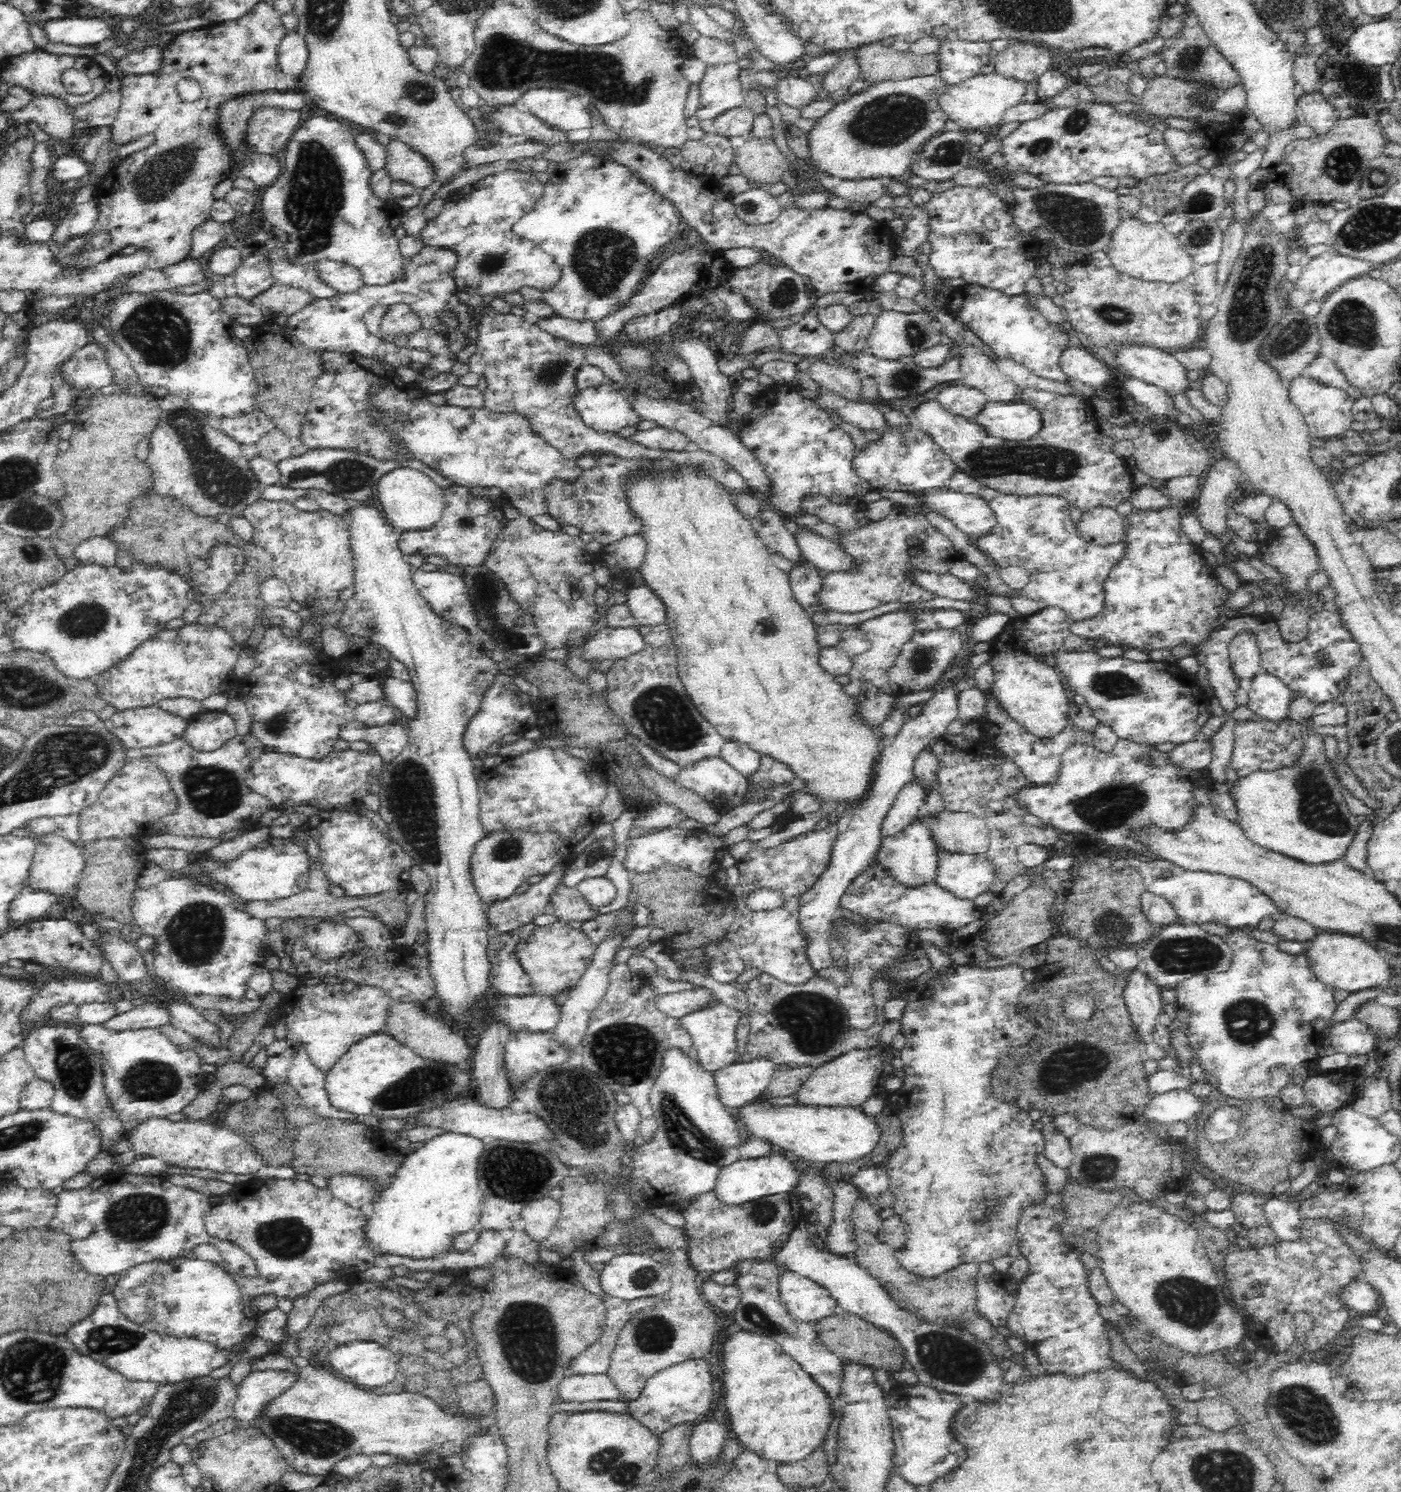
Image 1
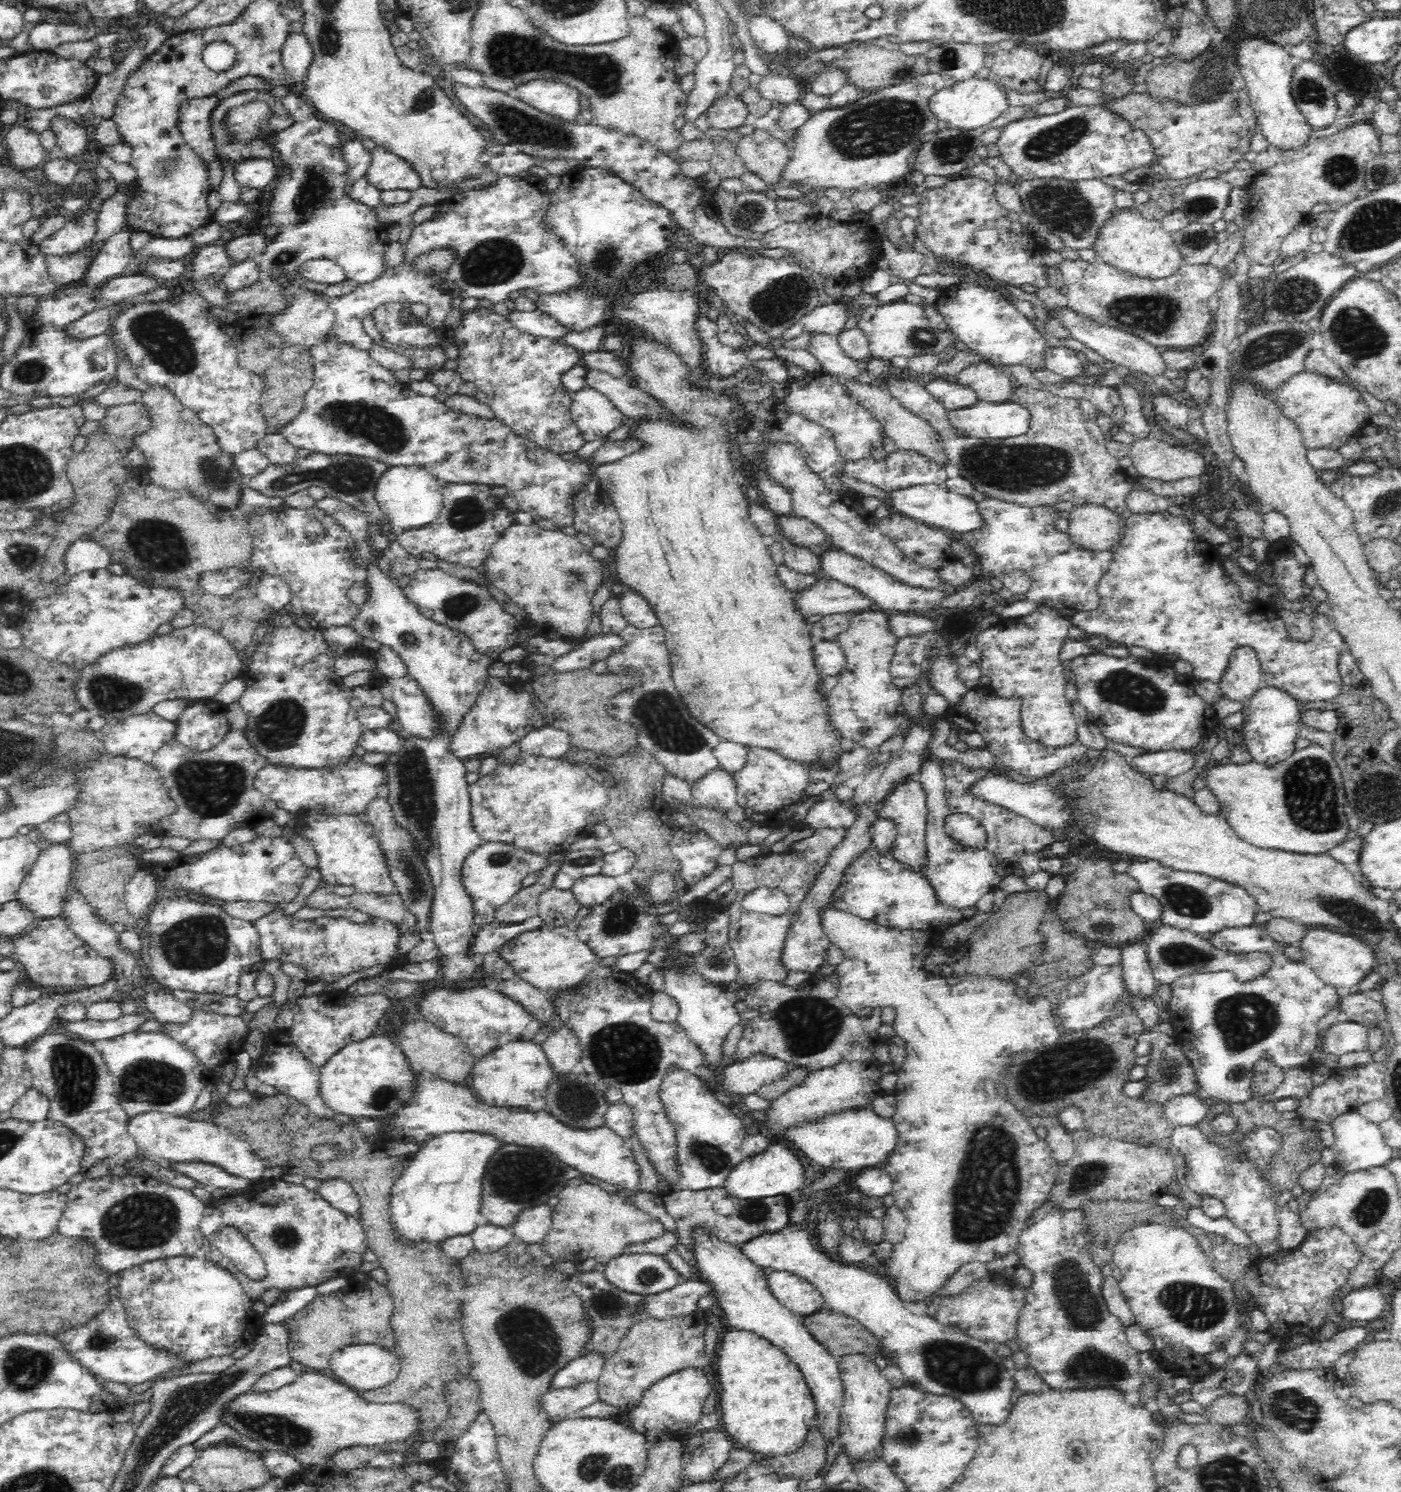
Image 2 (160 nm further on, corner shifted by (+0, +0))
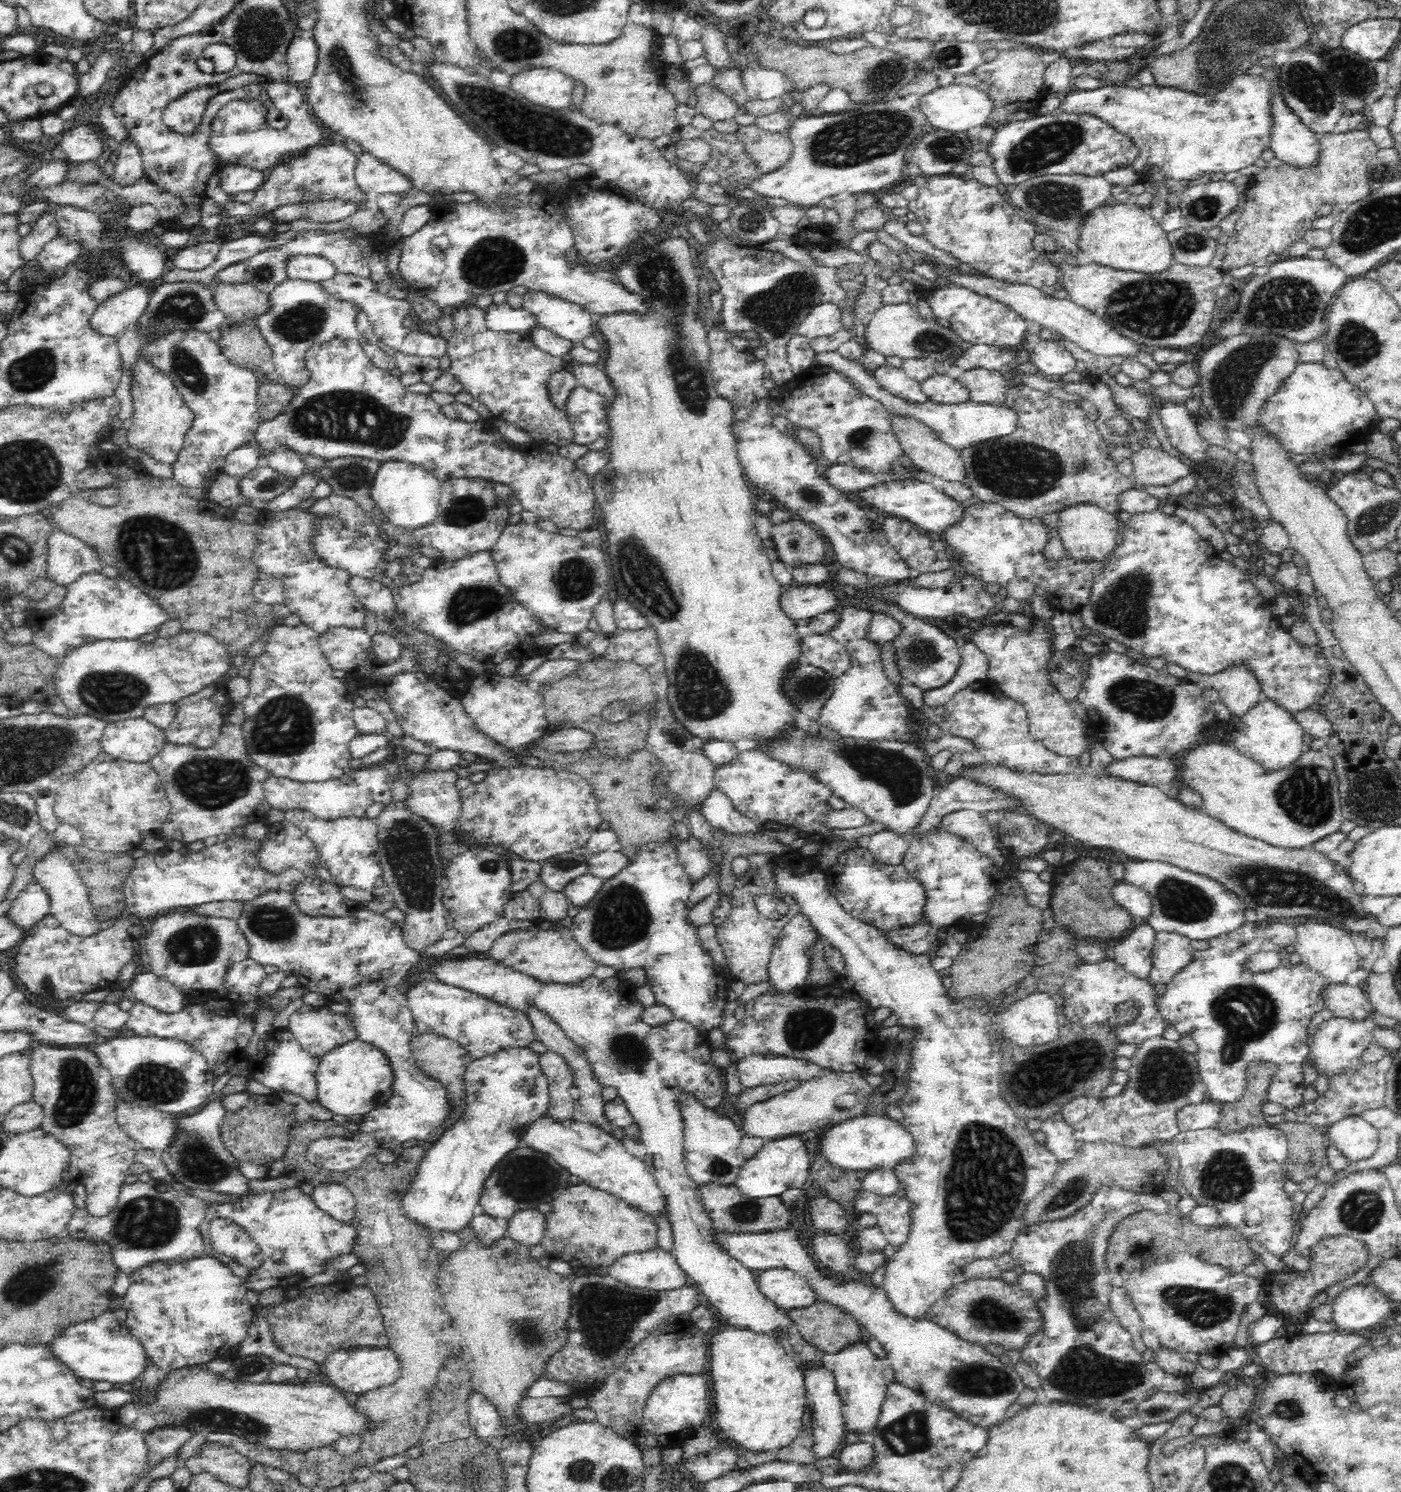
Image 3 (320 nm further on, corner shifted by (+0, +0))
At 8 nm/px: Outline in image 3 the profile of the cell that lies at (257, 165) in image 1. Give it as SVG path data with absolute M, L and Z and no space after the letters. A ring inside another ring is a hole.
M242 164L228 165L218 174L220 187L228 195L235 192L256 191L266 182L267 178L267 171Z

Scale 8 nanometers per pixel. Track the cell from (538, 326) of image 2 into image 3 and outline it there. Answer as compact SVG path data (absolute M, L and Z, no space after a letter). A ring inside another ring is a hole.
M505 302L492 303L486 308L486 324L490 330L514 332L530 335L530 332L540 327L534 313L524 308L512 308Z

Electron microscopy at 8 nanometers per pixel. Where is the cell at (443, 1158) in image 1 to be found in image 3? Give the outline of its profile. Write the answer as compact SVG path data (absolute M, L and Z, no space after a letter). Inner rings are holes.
M510 1047L473 1059L465 1074L463 1091L467 1109L463 1118L441 1131L426 1145L426 1154L401 1196L401 1209L408 1220L435 1233L459 1233L471 1224L472 1218L479 1213L480 1196L486 1179L494 1167L519 1144L517 1131L530 1121L547 1115L551 1106L550 1085L542 1072L539 1055L529 1047Z

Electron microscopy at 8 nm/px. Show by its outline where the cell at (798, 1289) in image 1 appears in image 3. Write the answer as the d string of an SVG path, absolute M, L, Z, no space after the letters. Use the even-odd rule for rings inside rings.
M786 1268L761 1271L757 1281L762 1294L788 1312L809 1308L817 1301L810 1285L801 1276Z

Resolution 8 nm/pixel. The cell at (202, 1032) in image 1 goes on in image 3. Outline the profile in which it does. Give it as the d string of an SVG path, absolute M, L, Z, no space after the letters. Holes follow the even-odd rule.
M139 969L136 972L127 995L164 1014L182 1012L186 1005L183 999L184 994L172 983L155 976L147 969Z

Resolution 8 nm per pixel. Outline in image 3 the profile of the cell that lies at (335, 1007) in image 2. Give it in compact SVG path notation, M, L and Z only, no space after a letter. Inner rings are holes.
M324 1000L318 1006L304 1003L289 1017L286 1027L302 1048L314 1058L358 1039L358 1029L346 1013L337 1013Z

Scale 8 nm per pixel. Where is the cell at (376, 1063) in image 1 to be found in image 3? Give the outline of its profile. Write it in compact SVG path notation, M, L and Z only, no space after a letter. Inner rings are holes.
M359 1038L325 1053L320 1058L315 1077L318 1089L318 1102L325 1109L339 1116L357 1119L364 1118L364 1116L378 1108L378 1105L384 1106L392 1098L394 1092L395 1074L392 1063L390 1063L390 1057L377 1044L370 1044Z

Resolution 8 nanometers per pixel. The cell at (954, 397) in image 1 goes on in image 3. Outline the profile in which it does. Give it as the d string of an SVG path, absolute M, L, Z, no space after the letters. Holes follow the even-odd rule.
M936 374L921 382L921 390L937 404L963 404L971 401L969 391L957 380Z

